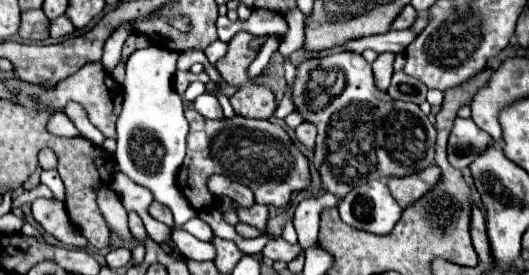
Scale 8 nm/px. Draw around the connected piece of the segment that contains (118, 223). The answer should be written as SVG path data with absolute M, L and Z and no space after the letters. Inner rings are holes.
M105 185L97 191L97 205L99 205L103 217L107 219L111 231L117 231L121 239L129 239L131 231L127 225L127 211L121 205L117 193L109 185Z

